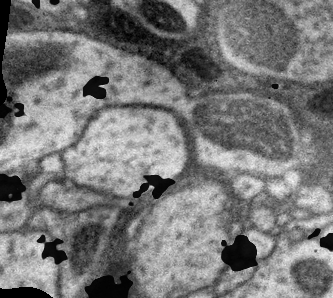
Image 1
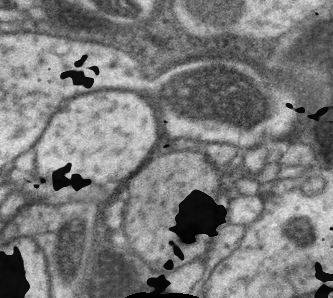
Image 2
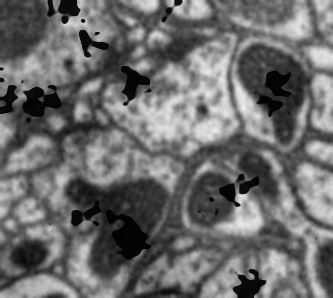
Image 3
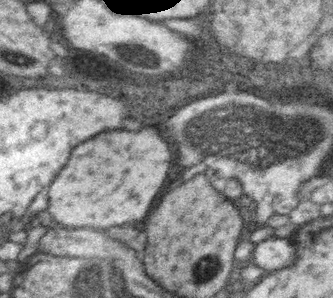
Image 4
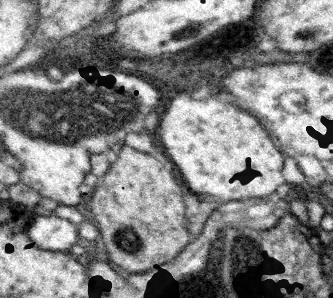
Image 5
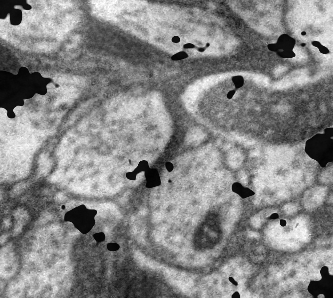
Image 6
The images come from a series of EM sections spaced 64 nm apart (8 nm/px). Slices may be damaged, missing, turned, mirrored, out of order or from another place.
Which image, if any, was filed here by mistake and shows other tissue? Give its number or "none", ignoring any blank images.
3

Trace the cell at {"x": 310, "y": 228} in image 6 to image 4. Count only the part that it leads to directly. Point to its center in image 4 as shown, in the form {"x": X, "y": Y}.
{"x": 272, "y": 255}

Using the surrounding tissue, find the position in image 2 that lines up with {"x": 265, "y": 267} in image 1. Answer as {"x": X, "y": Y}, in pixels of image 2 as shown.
{"x": 251, "y": 230}

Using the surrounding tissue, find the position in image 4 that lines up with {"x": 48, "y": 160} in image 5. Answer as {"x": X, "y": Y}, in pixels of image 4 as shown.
{"x": 285, "y": 181}

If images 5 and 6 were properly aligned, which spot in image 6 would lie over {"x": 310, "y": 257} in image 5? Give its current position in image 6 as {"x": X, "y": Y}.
{"x": 22, "y": 257}

